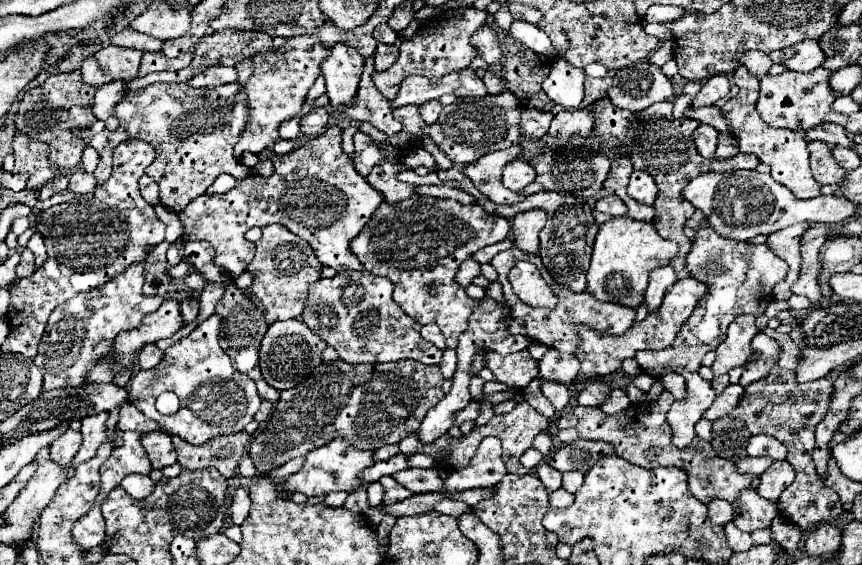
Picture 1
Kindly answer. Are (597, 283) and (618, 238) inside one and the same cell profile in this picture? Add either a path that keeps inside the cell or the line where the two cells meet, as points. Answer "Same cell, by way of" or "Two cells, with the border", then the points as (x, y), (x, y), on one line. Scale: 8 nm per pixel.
Same cell, by way of (609, 261)

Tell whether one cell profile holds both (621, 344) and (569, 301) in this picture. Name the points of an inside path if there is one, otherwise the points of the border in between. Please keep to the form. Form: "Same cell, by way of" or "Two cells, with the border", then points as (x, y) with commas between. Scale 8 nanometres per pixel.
Two cells, with the border (574, 354), (579, 345), (579, 335), (576, 328), (578, 325), (593, 327), (595, 330), (601, 331), (601, 334), (623, 335), (635, 321)

